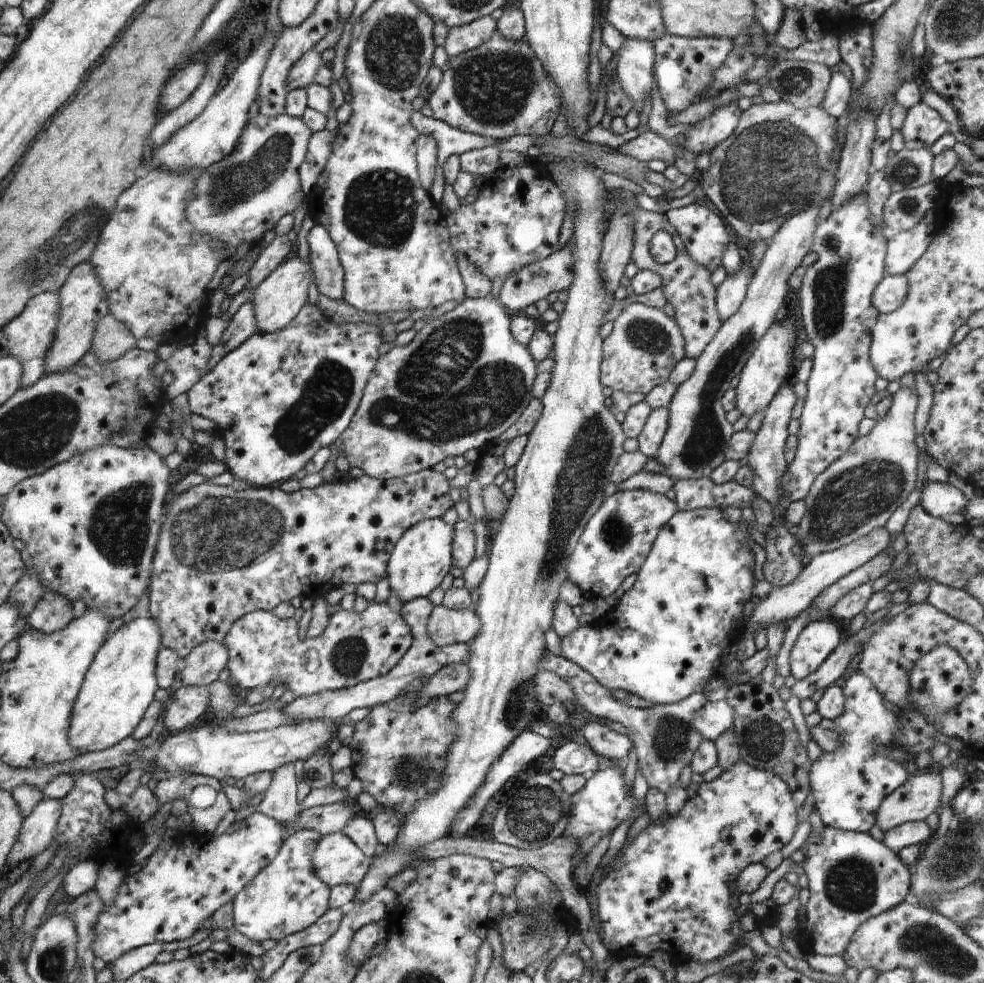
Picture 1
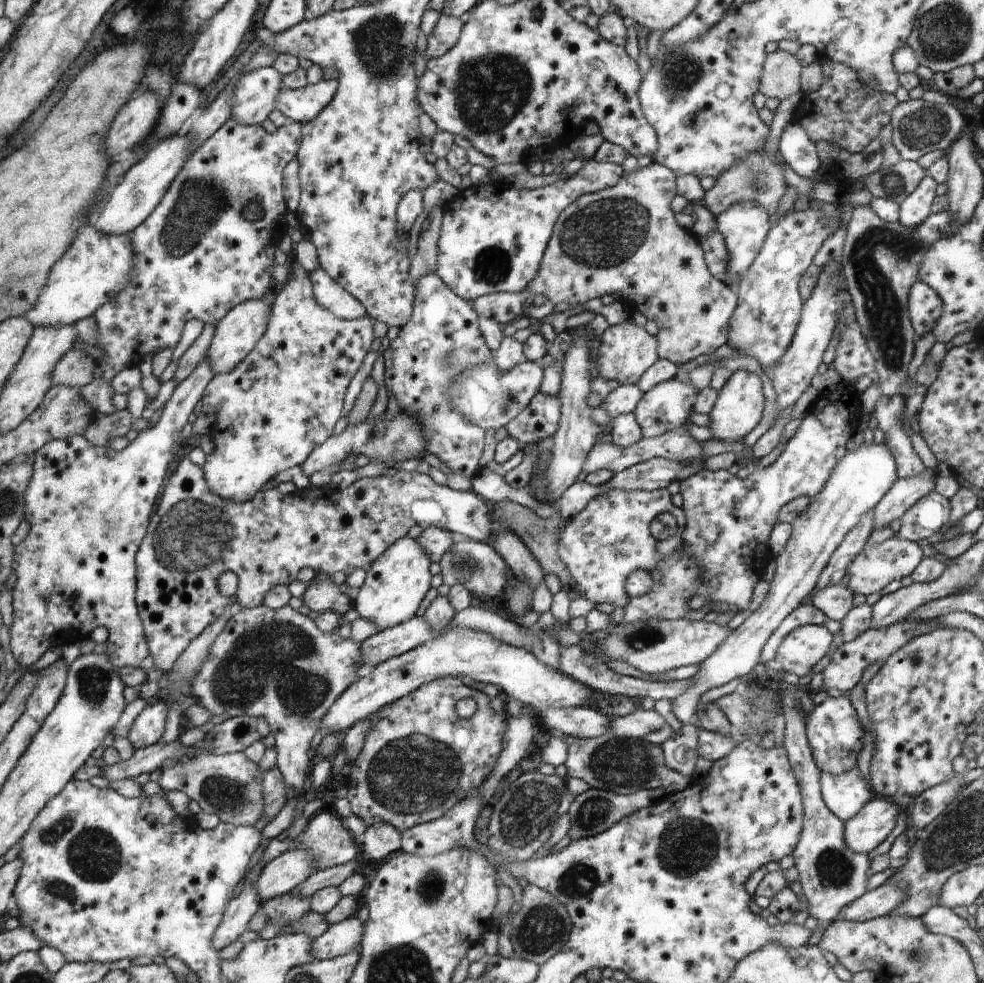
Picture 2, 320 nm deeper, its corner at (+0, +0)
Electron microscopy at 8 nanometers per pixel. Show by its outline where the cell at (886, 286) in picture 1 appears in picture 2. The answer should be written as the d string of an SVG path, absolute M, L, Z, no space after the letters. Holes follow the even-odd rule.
M914 282L908 292L908 312L917 339L922 338L938 322L942 314L942 300L924 282Z

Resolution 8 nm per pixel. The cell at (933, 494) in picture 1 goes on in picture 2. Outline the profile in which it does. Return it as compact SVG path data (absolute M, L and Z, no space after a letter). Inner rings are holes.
M894 394L890 398L881 395L876 400L872 416L878 419L878 426L883 434L883 441L890 446L890 452L894 454L896 470L899 478L912 478L916 474L922 474L928 470L914 450L910 437L905 433L900 416L904 408L905 400L901 394Z

